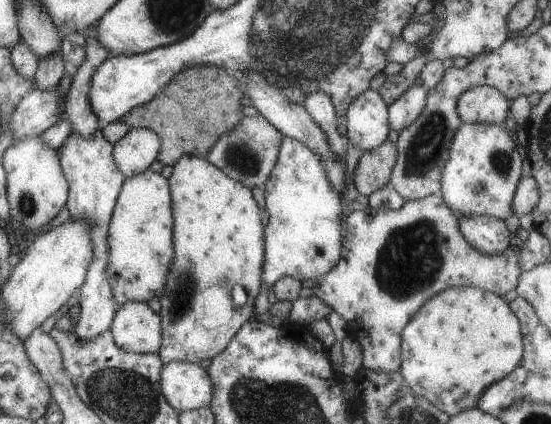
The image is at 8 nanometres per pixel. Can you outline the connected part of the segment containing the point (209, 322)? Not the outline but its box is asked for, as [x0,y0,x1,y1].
[158,155,265,365]

